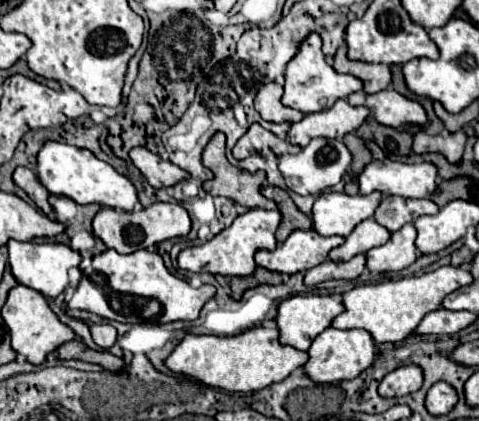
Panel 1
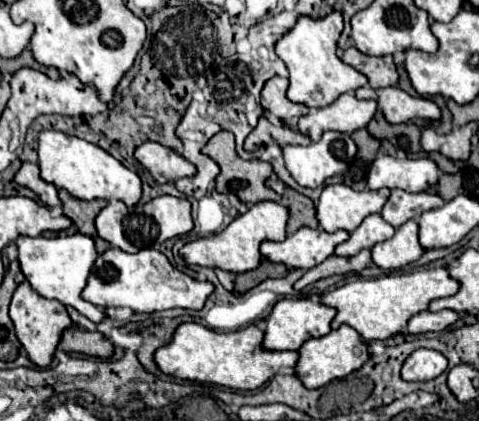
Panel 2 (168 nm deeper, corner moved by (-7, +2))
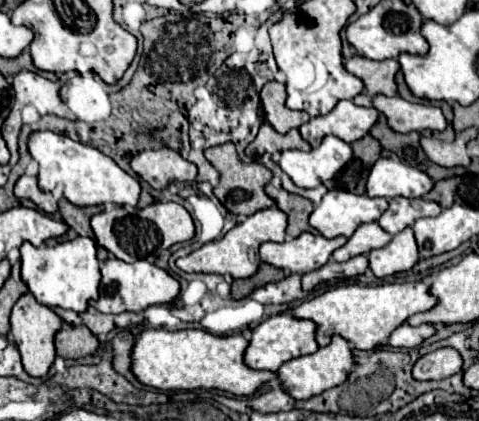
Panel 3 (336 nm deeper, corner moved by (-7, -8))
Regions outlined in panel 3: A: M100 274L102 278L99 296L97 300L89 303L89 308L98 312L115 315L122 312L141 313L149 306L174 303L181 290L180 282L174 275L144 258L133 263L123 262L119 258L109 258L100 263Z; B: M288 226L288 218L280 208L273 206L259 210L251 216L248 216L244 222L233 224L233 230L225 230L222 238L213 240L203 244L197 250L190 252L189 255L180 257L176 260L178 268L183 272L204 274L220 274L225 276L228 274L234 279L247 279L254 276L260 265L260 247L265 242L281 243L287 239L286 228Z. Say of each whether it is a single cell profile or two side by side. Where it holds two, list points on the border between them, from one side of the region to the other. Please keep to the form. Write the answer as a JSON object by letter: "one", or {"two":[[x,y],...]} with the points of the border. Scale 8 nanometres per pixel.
{"A":"one","B":"one"}

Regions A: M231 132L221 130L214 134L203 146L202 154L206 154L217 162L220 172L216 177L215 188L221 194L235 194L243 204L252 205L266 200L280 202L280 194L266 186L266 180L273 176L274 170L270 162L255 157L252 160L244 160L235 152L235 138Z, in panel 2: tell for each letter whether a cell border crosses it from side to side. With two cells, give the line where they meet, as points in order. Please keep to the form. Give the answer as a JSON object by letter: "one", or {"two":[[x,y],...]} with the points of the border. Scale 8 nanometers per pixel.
{"A":"one"}

